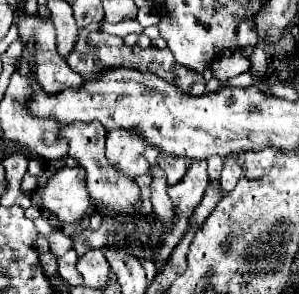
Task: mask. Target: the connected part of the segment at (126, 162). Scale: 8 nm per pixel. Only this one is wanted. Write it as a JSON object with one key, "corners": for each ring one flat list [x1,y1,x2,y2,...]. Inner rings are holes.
{"corners":[[115,129,115,133,107,135,107,159,131,177,149,171,149,163,143,157,145,147,147,141,135,129]]}

